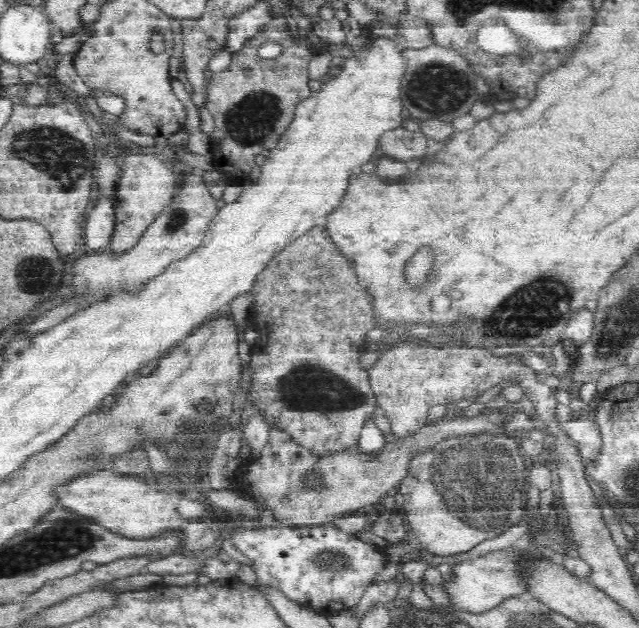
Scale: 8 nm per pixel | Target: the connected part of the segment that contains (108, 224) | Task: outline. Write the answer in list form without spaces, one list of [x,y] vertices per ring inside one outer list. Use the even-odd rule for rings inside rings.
[[[99,196],[89,219],[84,225],[85,246],[90,251],[102,252],[111,242],[115,233],[116,215],[112,202],[113,196]]]

